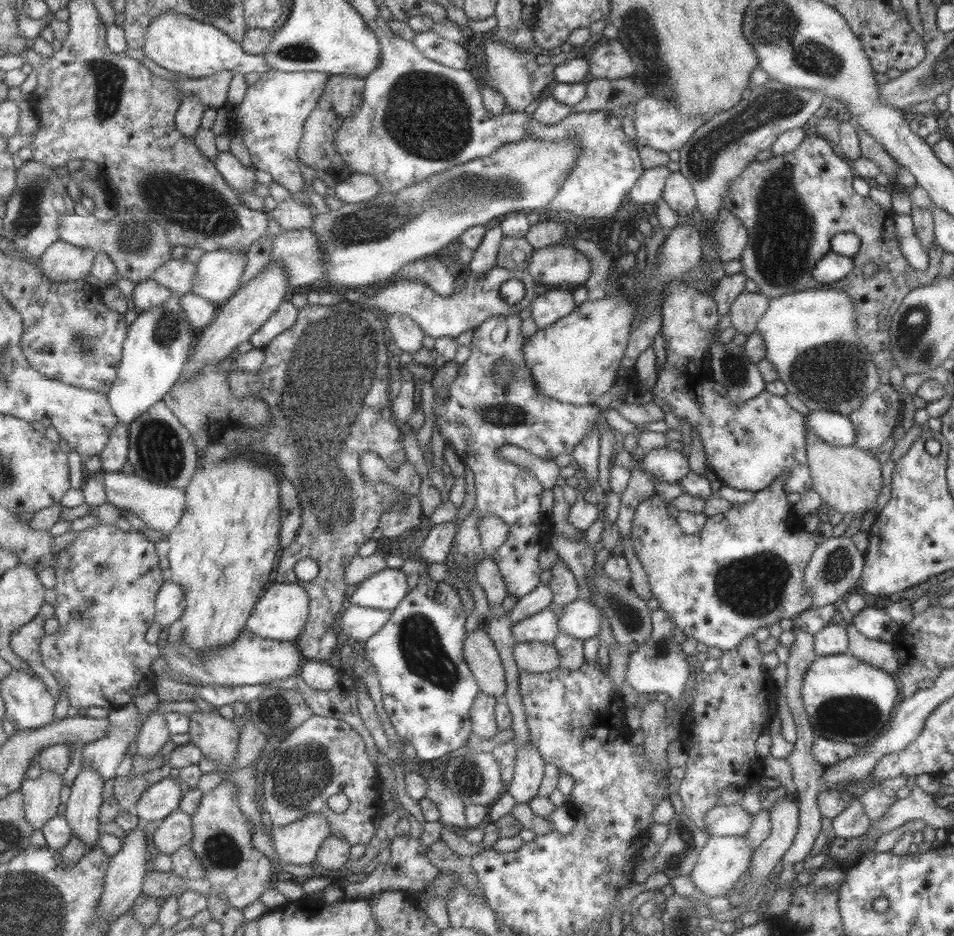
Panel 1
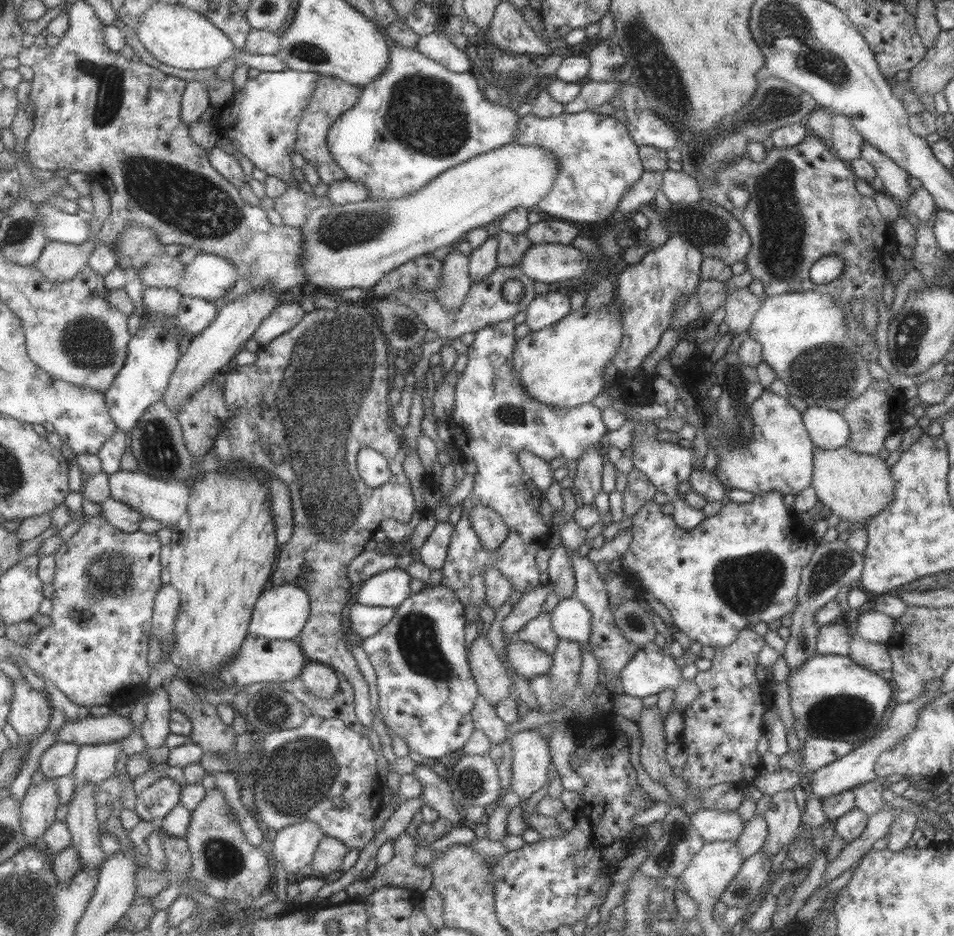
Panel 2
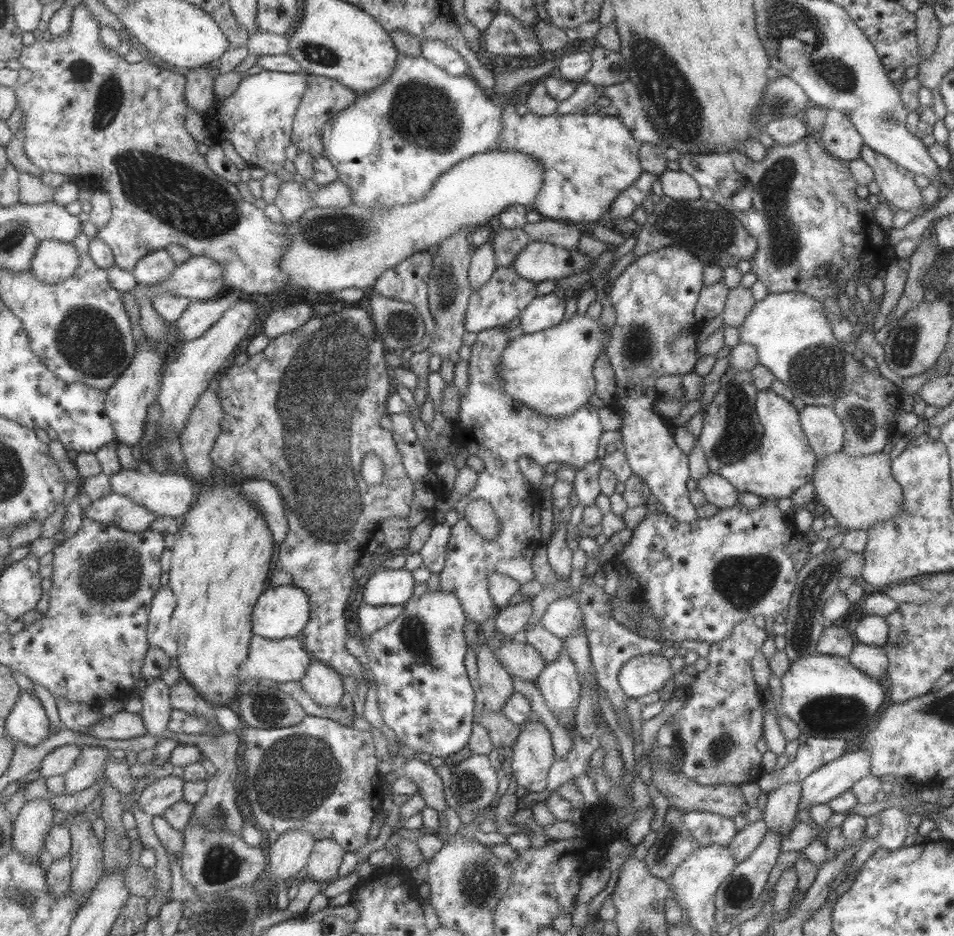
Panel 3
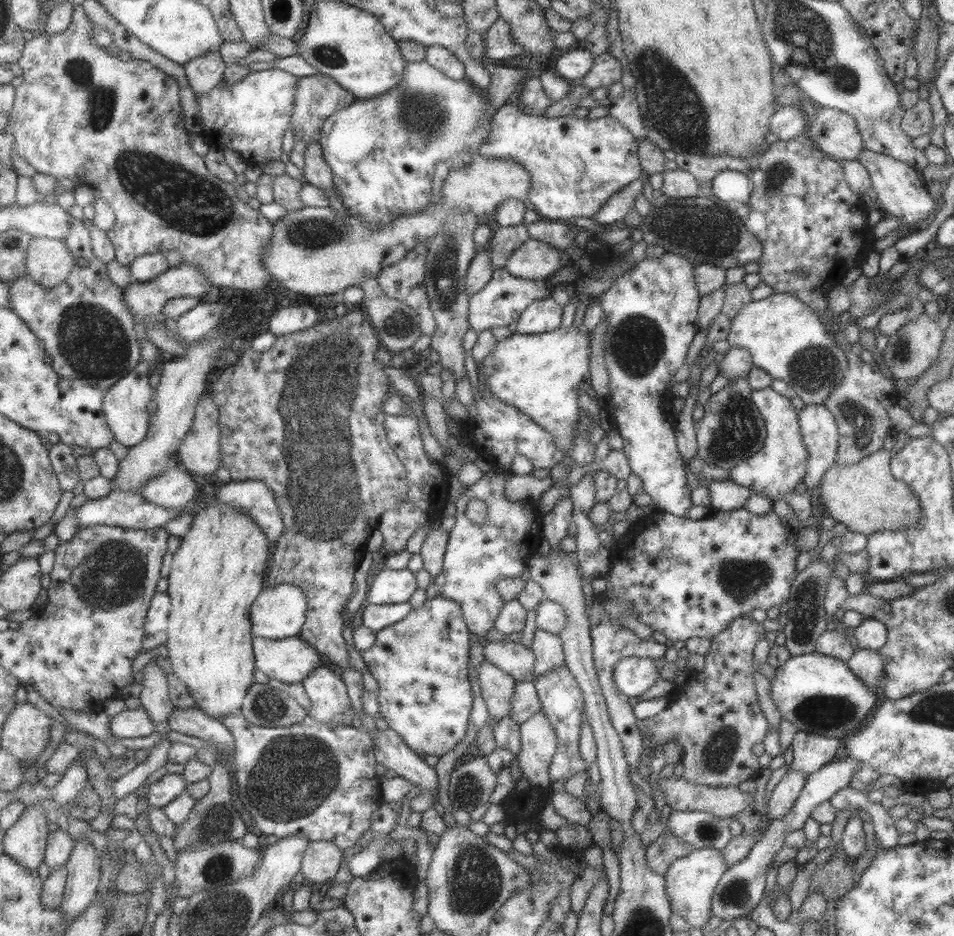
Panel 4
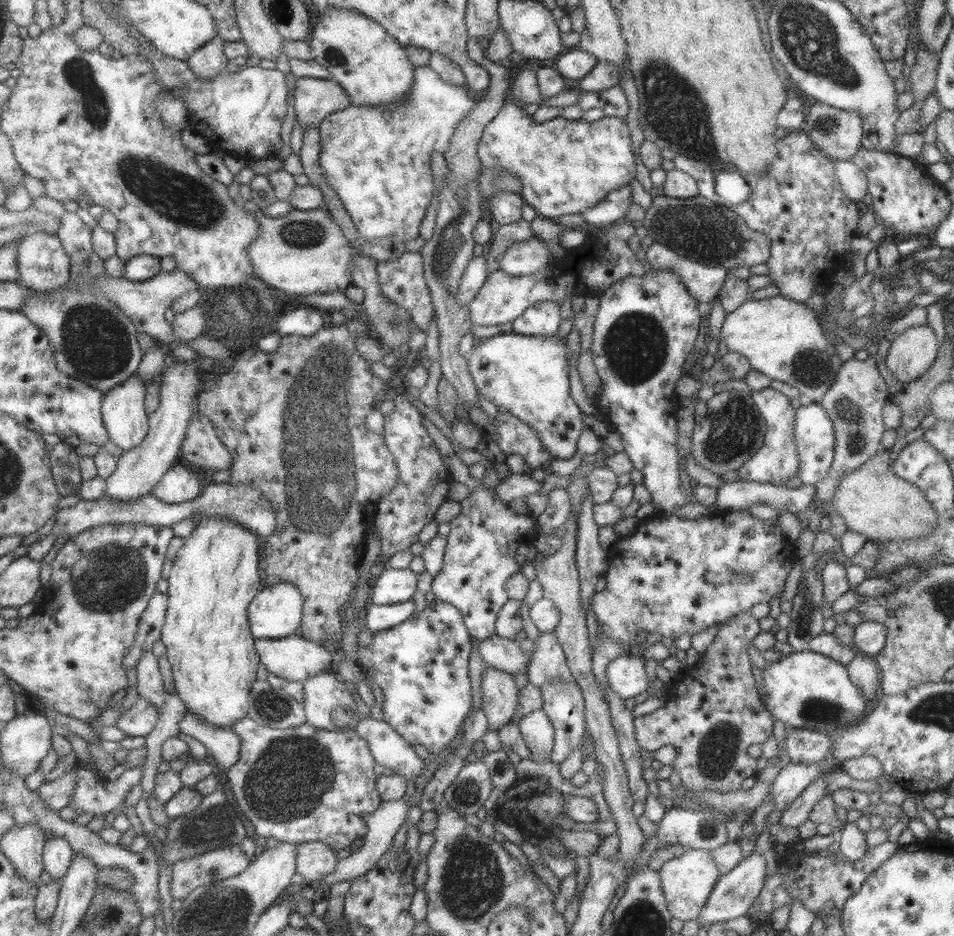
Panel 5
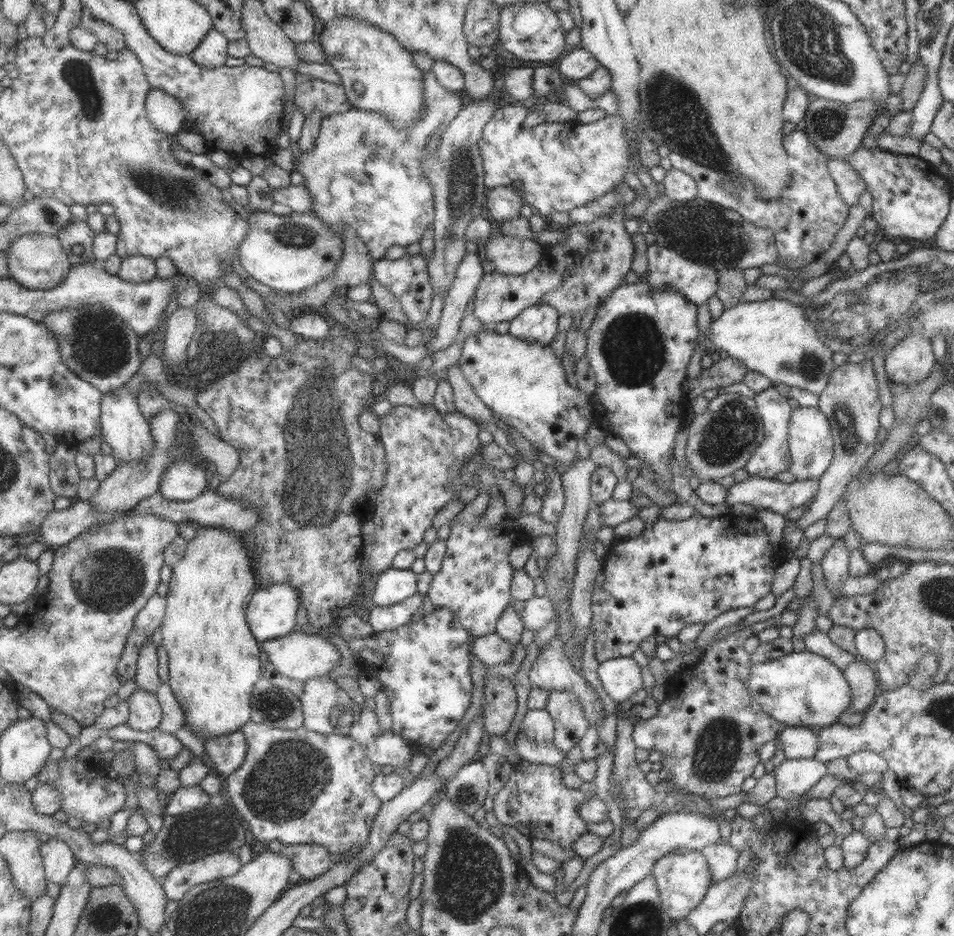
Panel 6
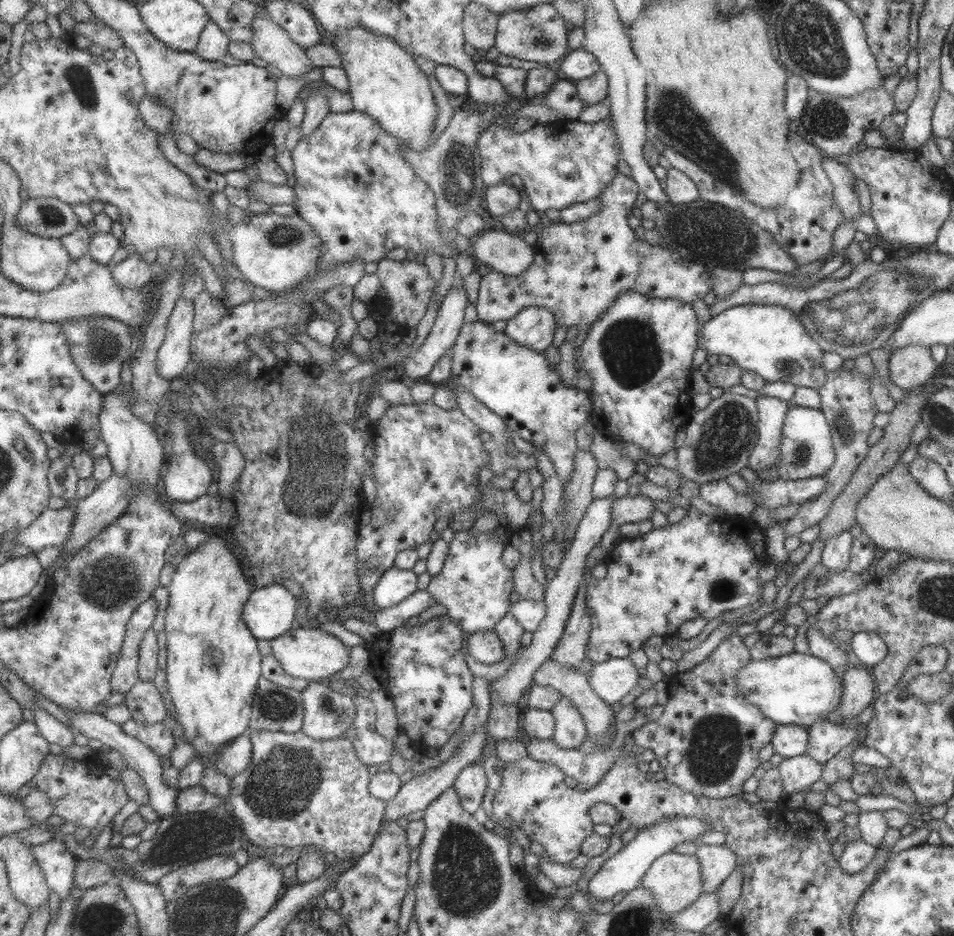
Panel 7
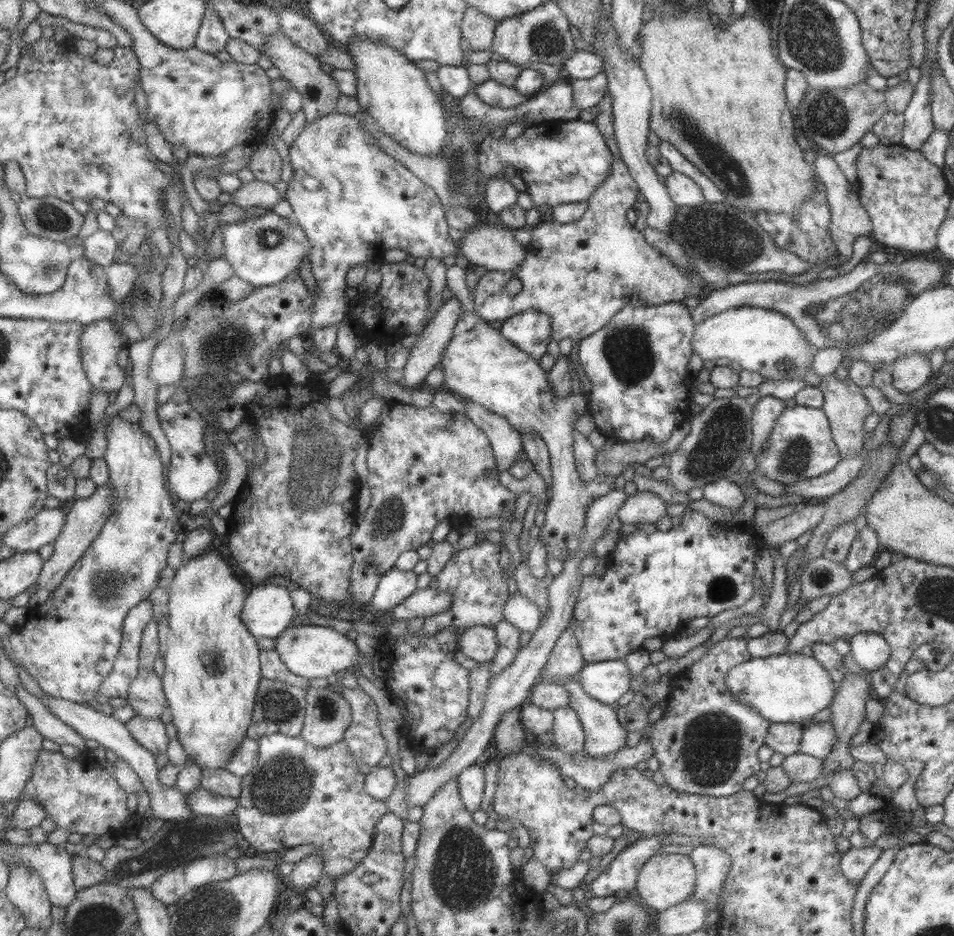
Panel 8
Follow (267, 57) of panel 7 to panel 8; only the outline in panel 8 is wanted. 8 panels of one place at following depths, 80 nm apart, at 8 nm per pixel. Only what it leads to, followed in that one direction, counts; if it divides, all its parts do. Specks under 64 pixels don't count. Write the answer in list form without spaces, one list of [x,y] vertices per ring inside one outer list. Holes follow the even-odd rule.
[[[278,30],[272,34],[266,42],[266,47],[262,50],[276,68],[281,72],[281,76],[293,84],[304,96],[303,112],[306,116],[306,125],[319,121],[319,118],[335,111],[339,95],[337,81],[331,76],[331,73],[324,72],[321,69],[323,63],[317,56],[307,52],[303,47],[298,47],[292,38],[283,30]]]

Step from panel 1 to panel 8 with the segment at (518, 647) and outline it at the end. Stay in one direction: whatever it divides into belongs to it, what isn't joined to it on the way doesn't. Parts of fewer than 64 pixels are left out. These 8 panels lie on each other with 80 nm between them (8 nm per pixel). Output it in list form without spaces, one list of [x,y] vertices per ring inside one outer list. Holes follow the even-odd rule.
[[[483,626],[463,630],[459,637],[459,652],[475,662],[489,663],[497,653],[495,630]]]

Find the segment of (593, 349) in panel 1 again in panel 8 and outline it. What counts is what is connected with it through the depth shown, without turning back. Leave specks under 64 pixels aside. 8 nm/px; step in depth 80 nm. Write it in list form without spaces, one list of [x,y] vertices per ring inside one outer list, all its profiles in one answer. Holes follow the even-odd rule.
[[[463,311],[455,323],[454,339],[444,350],[443,360],[441,362],[444,372],[444,380],[447,388],[453,391],[462,399],[472,400],[476,404],[482,405],[497,416],[501,416],[513,425],[515,432],[523,433],[530,430],[536,434],[547,447],[550,456],[550,471],[552,476],[551,496],[547,503],[545,519],[540,533],[532,541],[537,540],[543,543],[545,550],[550,556],[557,560],[567,560],[580,545],[580,534],[584,525],[584,516],[588,504],[591,504],[595,498],[599,498],[613,488],[614,476],[603,473],[603,476],[597,476],[591,480],[582,480],[578,477],[574,465],[574,456],[572,453],[572,444],[574,441],[573,419],[588,413],[587,393],[581,390],[580,393],[569,393],[566,397],[556,397],[554,388],[551,388],[548,381],[548,372],[543,370],[540,362],[533,358],[527,352],[519,350],[515,344],[511,344],[506,337],[497,329],[492,328],[489,322],[477,316],[474,312],[467,313]]]

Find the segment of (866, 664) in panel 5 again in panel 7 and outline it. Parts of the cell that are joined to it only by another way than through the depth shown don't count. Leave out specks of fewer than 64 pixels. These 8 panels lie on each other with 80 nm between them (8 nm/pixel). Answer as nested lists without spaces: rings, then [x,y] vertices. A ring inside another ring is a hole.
[[[849,665],[840,678],[841,698],[836,710],[845,718],[845,721],[839,725],[855,726],[855,723],[850,720],[870,706],[877,696],[875,682],[871,674],[861,665]]]

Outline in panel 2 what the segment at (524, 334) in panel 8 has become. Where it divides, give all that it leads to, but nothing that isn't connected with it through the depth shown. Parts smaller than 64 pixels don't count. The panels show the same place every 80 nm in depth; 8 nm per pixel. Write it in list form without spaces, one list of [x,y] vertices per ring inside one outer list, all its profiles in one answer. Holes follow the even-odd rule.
[[[551,288],[543,294],[536,295],[526,306],[524,322],[531,331],[539,331],[555,324],[570,311],[569,297]]]

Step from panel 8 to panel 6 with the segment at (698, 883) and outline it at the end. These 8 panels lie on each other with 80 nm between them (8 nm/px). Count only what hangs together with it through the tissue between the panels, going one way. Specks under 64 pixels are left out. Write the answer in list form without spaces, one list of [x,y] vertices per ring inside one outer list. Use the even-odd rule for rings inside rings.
[[[727,842],[704,846],[699,852],[705,857],[709,865],[712,874],[710,884],[723,880],[734,873],[737,856],[740,853]]]

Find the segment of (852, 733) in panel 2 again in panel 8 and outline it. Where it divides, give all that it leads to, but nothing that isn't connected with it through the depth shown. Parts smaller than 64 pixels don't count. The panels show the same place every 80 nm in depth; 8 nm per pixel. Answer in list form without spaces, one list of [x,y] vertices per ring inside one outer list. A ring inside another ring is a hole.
[[[801,653],[750,658],[729,670],[725,686],[733,698],[751,706],[770,723],[808,722],[819,710],[830,708],[837,688],[817,660]]]

